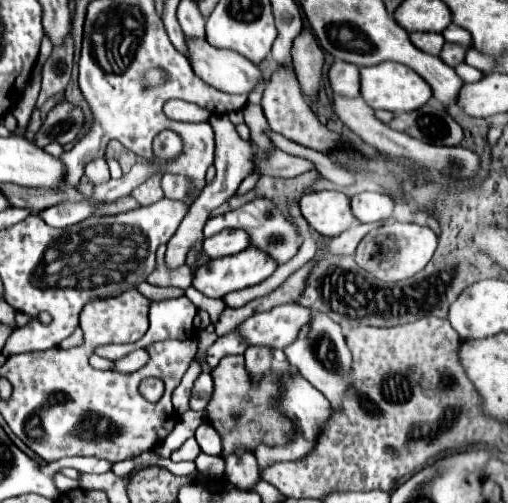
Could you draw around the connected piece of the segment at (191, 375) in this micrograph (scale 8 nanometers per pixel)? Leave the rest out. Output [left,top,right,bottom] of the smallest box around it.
[172,359,201,414]

